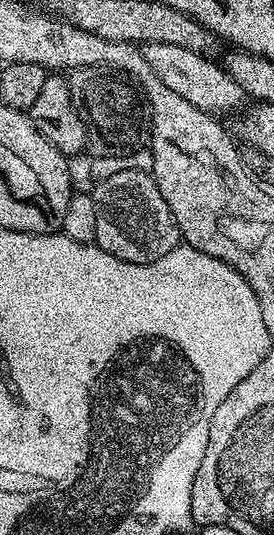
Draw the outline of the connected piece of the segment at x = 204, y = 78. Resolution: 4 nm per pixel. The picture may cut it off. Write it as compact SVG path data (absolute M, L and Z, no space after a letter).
M145 43L141 47L144 60L148 60L148 64L152 64L152 72L156 72L156 76L160 76L160 80L166 87L172 88L172 92L176 92L180 96L184 96L184 100L188 100L188 104L192 104L196 108L200 108L205 114L211 116L223 116L229 110L243 109L242 102L247 101L246 94L240 88L240 84L236 84L236 80L232 80L232 76L228 76L225 65L213 62L213 57L197 54L188 48L180 48L178 44L150 44Z

